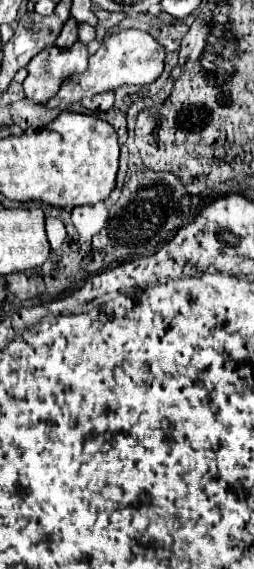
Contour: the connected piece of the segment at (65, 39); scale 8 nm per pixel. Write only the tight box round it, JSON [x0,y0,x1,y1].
[55,18,77,48]

